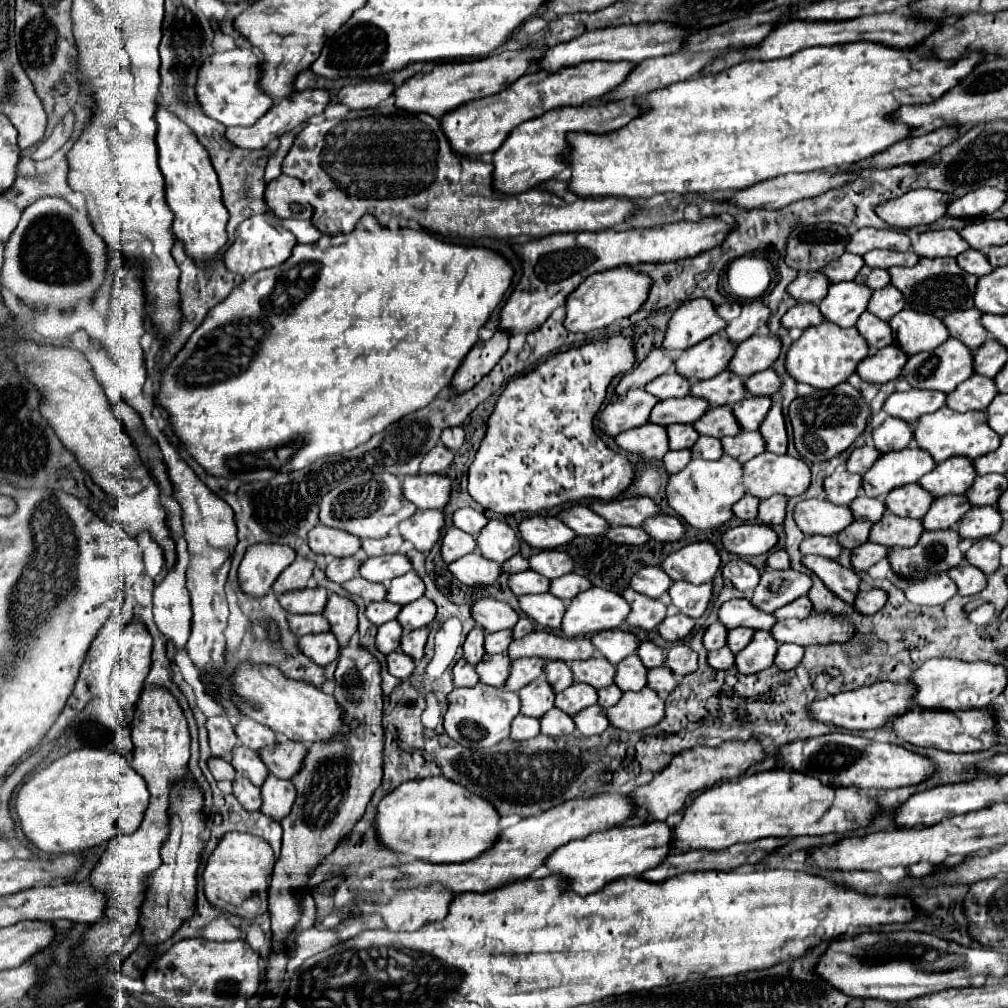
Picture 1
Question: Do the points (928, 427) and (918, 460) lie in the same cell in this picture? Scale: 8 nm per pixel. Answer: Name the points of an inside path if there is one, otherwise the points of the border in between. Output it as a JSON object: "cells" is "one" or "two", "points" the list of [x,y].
{"cells":"two","points":[[914,443],[916,443],[916,445],[919,446],[919,448],[922,448],[924,451],[929,452],[929,454],[933,456],[933,460],[937,464]]}

